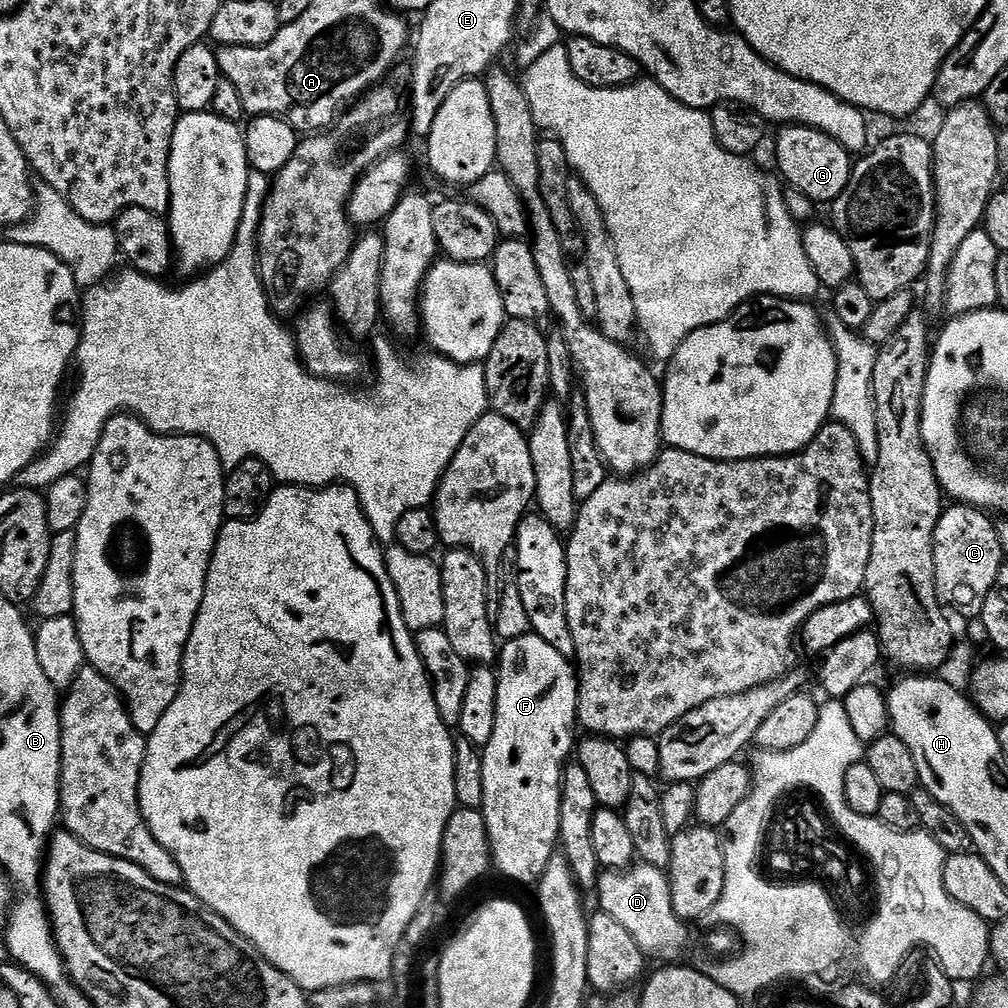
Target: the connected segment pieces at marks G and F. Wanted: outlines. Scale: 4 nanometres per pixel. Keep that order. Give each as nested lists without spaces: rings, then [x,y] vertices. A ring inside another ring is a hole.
[[[790,124],[777,132],[780,133],[776,136],[775,171],[782,177],[783,183],[806,194],[806,198],[816,201],[817,205],[831,205],[838,194],[846,190],[846,182],[850,182],[853,157],[833,136],[805,124]]]
[[[535,634],[507,641],[499,649],[498,667],[495,669],[498,682],[494,732],[490,742],[483,745],[482,790],[488,841],[492,851],[495,871],[517,880],[520,884],[535,885],[546,870],[550,858],[558,848],[560,839],[560,779],[565,764],[569,763],[577,743],[578,690],[580,681],[573,661],[558,654],[550,642],[542,642]]]

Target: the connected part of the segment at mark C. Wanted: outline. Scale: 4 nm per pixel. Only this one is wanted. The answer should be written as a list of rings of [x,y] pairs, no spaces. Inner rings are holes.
[[[953,503],[941,511],[934,530],[936,596],[945,609],[975,613],[990,594],[1006,557],[996,533],[996,520],[985,509]]]

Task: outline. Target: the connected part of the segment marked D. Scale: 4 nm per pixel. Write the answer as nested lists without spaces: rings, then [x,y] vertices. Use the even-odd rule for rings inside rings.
[[[636,862],[623,870],[604,870],[596,881],[594,892],[595,895],[600,895],[599,911],[610,914],[610,918],[617,920],[632,935],[634,942],[638,942],[645,957],[652,959],[653,956],[656,960],[664,960],[660,962],[679,961],[676,959],[683,954],[684,947],[688,944],[689,925],[674,914],[674,906],[670,902],[668,877],[663,869]]]

